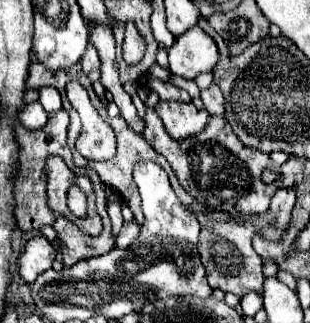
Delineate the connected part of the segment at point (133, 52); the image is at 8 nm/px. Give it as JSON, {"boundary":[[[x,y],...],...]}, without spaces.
{"boundary":[[[131,21],[127,22],[126,27],[133,29],[125,29],[125,43],[123,43],[123,59],[131,65],[135,65],[137,61],[143,59],[145,53],[145,39],[141,37],[141,33],[137,31],[137,27]]]}

